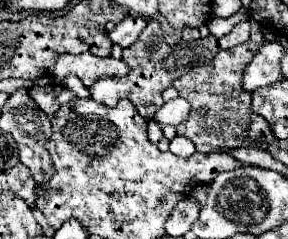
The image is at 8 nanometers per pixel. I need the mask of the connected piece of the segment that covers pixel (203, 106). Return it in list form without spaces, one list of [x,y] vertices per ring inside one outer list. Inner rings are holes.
[[[251,20],[249,42],[219,52],[211,64],[193,68],[193,72],[187,72],[185,76],[173,82],[173,88],[179,92],[179,96],[183,96],[191,104],[191,114],[181,126],[177,126],[177,134],[195,142],[195,148],[199,152],[231,152],[239,148],[233,130],[249,130],[251,116],[253,116],[251,92],[245,92],[241,88],[241,76],[249,60],[253,60],[253,56],[257,54],[261,40],[265,40],[261,28],[255,20]],[[215,64],[219,68],[215,68]]]

